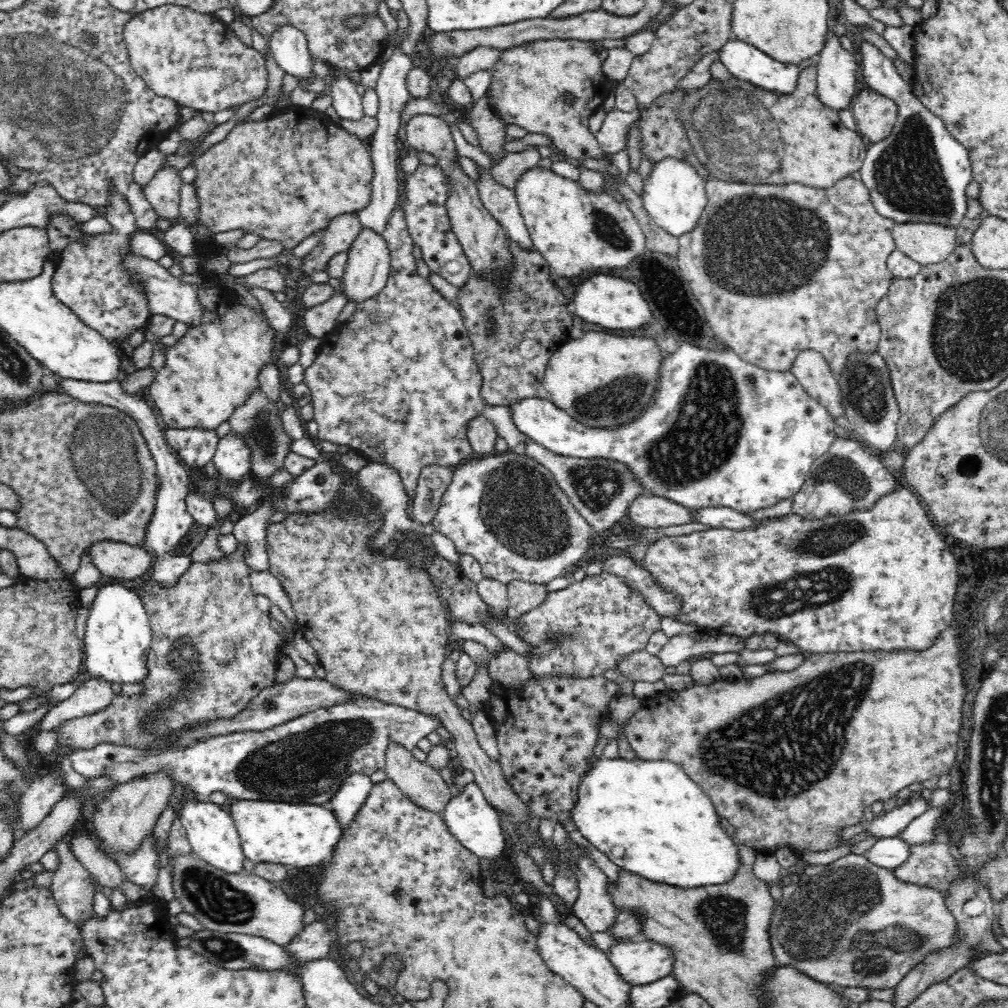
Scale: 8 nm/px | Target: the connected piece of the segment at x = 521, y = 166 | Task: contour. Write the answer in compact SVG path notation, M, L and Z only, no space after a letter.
M530 145L521 152L506 154L488 172L492 180L505 188L514 190L523 172L535 168L540 159L539 147Z

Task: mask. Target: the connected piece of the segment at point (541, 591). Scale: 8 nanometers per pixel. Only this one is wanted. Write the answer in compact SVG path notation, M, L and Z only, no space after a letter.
M514 580L507 587L509 606L518 616L540 606L548 594L546 584L532 584L523 580Z

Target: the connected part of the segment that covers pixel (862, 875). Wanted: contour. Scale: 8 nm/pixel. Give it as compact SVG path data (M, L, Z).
M848 853L846 856L835 860L832 863L824 865L806 865L797 870L795 879L798 886L794 883L794 892L786 894L786 898L778 901L778 905L774 905L773 913L770 921L770 942L773 950L774 958L779 966L793 966L796 970L802 971L806 976L828 984L837 984L837 986L854 986L874 990L886 990L886 988L895 988L895 986L915 967L922 959L932 951L944 950L946 947L953 945L957 941L958 922L954 915L946 906L944 893L928 888L921 887L916 884L902 882L902 880L894 877L894 871L876 866L872 864L865 855Z

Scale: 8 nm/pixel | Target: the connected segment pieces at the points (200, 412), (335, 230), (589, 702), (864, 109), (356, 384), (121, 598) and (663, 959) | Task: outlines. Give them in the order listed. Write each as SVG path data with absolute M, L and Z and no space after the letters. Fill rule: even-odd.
M217 276L217 279L219 282L217 285L207 284L197 286L192 284L194 285L194 289L196 289L196 293L198 293L198 300L201 303L201 306L203 306L203 318L201 321L203 324L198 327L188 327L185 335L179 338L174 345L167 348L165 365L157 371L158 375L154 378L154 382L146 388L150 400L154 403L153 406L156 406L158 412L160 412L160 416L163 416L164 424L167 424L169 429L177 428L178 430L182 430L182 428L203 428L204 430L216 430L222 422L229 420L238 406L242 406L245 403L245 400L249 397L250 393L253 393L256 389L260 389L258 373L264 365L271 363L272 354L274 354L274 345L276 343L275 334L277 331L274 328L271 328L270 322L266 320L266 316L264 316L263 312L256 313L254 309L236 303L236 300L233 299L233 292L231 292L231 290L226 290L221 286L219 276Z
M344 214L334 218L326 228L321 242L303 258L301 270L312 276L316 270L328 270L328 262L336 254L348 253L364 226L358 221L358 214Z
M551 675L550 677L543 677L542 679L531 678L520 687L501 687L497 684L493 684L491 687L491 698L484 704L484 711L487 712L490 721L492 722L496 735L496 741L498 741L498 751L500 751L500 760L498 764L502 767L502 773L507 778L507 782L512 786L514 793L522 800L528 807L536 820L548 819L552 824L562 823L564 826L572 827L571 810L573 806L578 802L578 788L580 788L580 782L582 777L585 776L585 772L594 764L597 759L593 756L594 746L598 742L600 737L600 726L605 719L610 717L610 702L614 698L617 698L621 694L621 686L612 680L607 680L604 677L593 678L574 678L574 677L562 677Z
M868 88L856 95L849 110L857 124L858 133L875 143L892 134L898 116L897 108L893 100Z
M400 169L398 171L398 183L400 190L400 200L388 220L388 224L382 237L386 240L387 246L390 248L390 272L386 286L372 298L366 299L366 302L357 304L356 311L352 317L336 330L330 331L321 337L321 343L315 361L306 368L303 378L303 383L308 386L312 396L312 404L314 408L313 419L318 424L318 433L316 438L320 441L329 442L334 446L344 444L350 447L350 450L359 452L368 462L379 462L380 464L390 465L390 467L398 471L398 475L402 477L404 489L408 493L408 497L412 500L415 497L415 492L418 486L417 480L420 476L421 470L426 465L442 465L442 466L456 466L458 463L467 462L474 456L470 441L466 437L466 428L472 418L480 415L482 408L484 408L484 401L480 395L482 384L482 373L474 361L474 351L470 345L470 339L467 336L467 328L463 324L461 312L458 308L452 306L449 299L445 295L440 294L440 291L430 284L426 278L422 278L418 274L416 259L412 255L414 240L408 231L405 216L405 189L407 178L404 172Z
M107 580L98 586L97 595L89 610L83 638L88 680L102 679L110 684L137 684L147 680L147 651L150 651L152 631L149 614L143 600L134 589L116 580Z
M646 938L618 943L604 953L622 980L632 986L650 984L672 973L674 953L666 945Z

